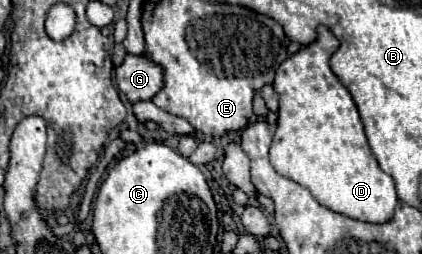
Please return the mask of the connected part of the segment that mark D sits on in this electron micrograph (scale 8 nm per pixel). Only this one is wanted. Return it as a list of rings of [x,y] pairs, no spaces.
[[[317,27],[317,39],[311,45],[301,47],[295,55],[287,57],[275,75],[273,89],[279,93],[279,111],[277,111],[277,131],[269,149],[269,161],[271,165],[283,175],[299,185],[307,187],[311,195],[325,205],[327,209],[333,209],[335,213],[369,221],[369,223],[385,223],[389,217],[393,217],[393,209],[397,205],[397,193],[393,179],[381,171],[377,159],[373,157],[363,123],[359,119],[357,107],[349,95],[349,91],[339,83],[339,79],[333,75],[329,67],[329,57],[337,49],[339,41],[329,33],[327,27]]]

